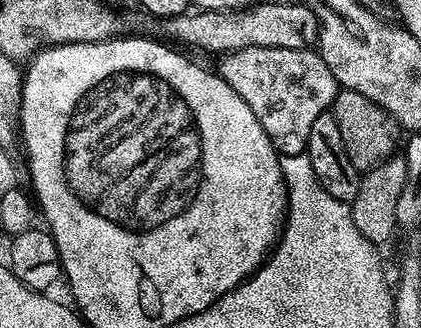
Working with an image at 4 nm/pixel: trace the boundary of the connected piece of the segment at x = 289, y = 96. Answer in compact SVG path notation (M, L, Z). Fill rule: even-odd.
M247 49L239 53L227 53L220 58L221 78L251 107L255 119L263 127L266 135L273 140L273 148L278 154L290 157L304 153L309 148L309 136L315 119L323 115L337 98L339 86L331 75L327 63L317 51L290 51L287 49Z

